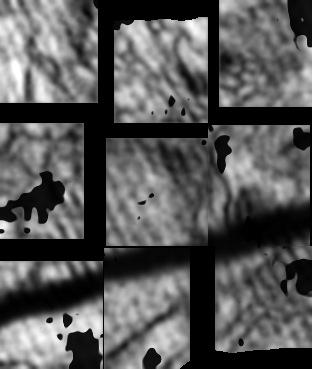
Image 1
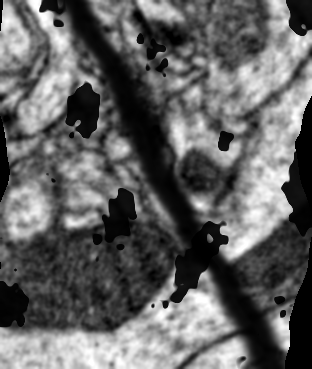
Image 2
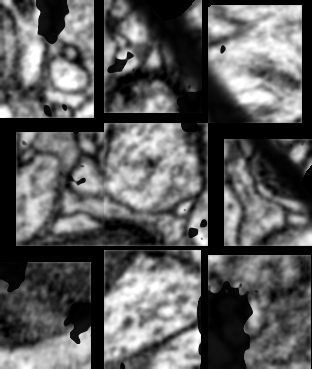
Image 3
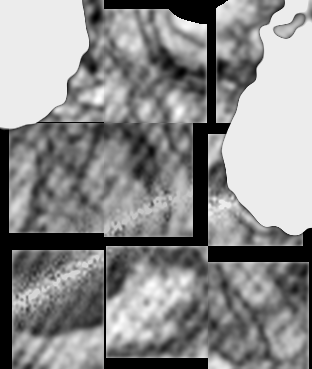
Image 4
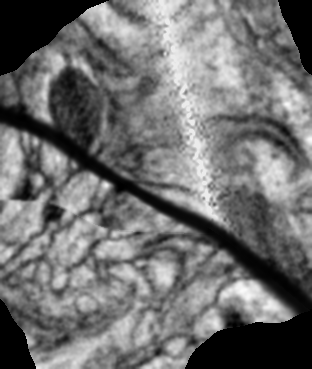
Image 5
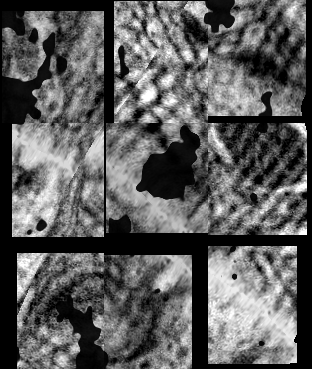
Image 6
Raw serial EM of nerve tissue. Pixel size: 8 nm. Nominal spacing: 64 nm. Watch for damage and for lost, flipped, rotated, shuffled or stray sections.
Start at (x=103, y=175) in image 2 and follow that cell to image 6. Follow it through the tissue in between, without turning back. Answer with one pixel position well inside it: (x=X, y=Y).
(x=94, y=193)

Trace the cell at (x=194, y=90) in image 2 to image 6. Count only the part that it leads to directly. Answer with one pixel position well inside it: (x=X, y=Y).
(x=255, y=34)

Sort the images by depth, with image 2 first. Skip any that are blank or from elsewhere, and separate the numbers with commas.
2, 1, 3, 4, 5, 6

